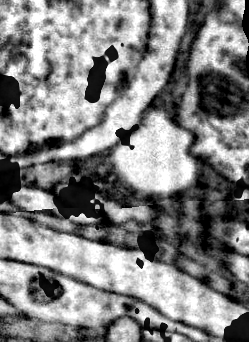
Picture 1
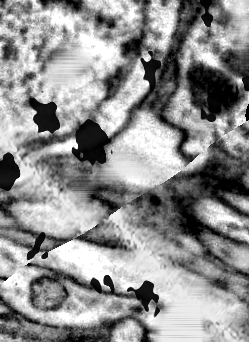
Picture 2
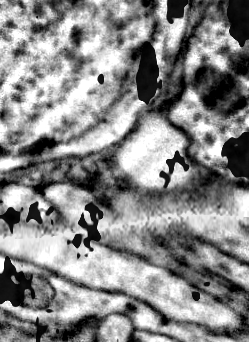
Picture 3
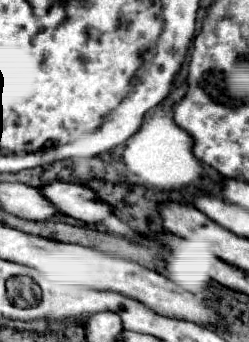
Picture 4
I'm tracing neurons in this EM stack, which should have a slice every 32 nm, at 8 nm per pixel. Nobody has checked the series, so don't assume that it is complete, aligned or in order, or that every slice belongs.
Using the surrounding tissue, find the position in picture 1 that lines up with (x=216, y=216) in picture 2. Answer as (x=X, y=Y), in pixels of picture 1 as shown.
(x=225, y=232)

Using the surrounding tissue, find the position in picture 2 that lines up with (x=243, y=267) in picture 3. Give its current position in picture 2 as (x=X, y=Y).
(x=238, y=250)

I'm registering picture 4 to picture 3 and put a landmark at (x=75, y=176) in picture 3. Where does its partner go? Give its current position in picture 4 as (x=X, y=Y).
(x=84, y=176)

